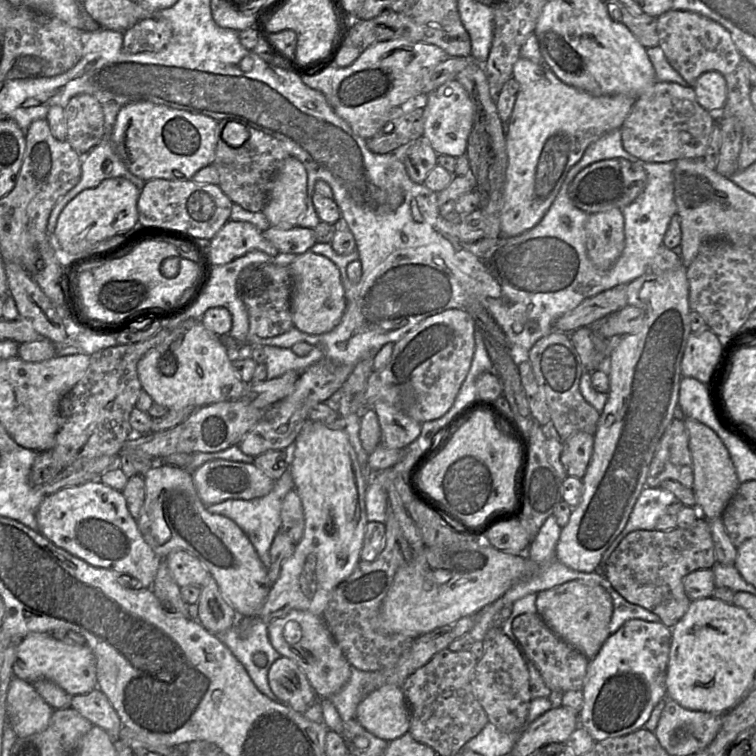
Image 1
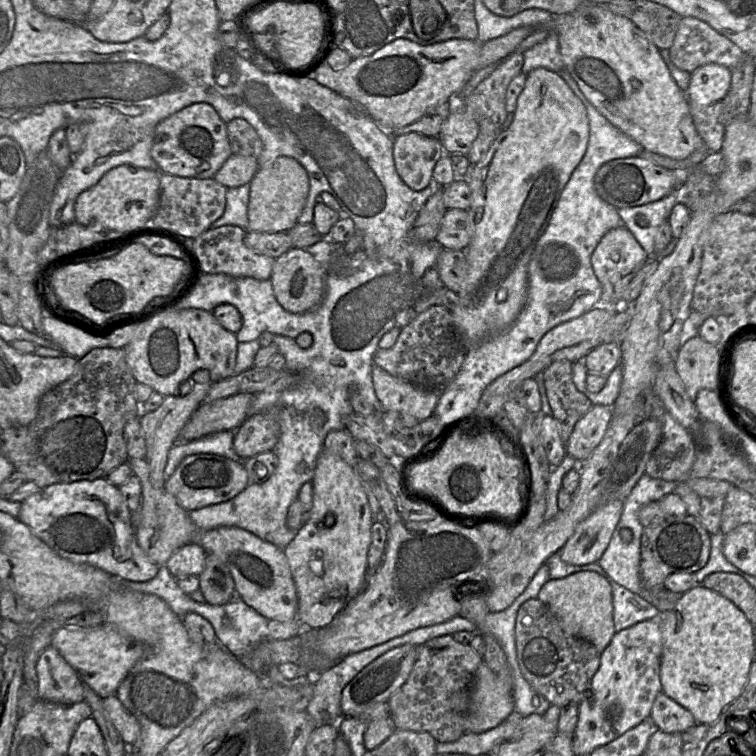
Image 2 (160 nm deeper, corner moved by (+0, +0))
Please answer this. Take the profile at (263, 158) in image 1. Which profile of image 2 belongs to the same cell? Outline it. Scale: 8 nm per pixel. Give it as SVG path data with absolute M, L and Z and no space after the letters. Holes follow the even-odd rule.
M234 118L226 124L232 154L258 159L263 143L253 126L243 118Z

